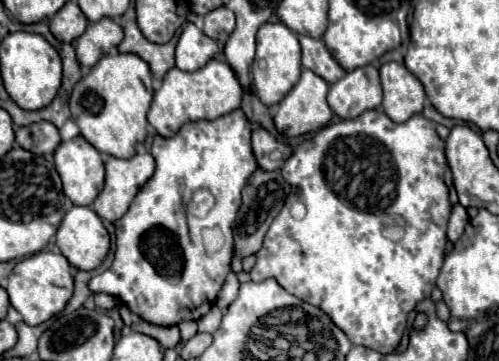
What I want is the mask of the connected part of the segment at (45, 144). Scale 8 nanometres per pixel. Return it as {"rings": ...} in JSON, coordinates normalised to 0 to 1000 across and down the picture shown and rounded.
{"rings":[[[80,335],[68,346],[36,352],[32,357],[32,396],[40,407],[48,407],[52,418],[64,418],[68,429],[100,429],[120,402],[120,374],[104,341]]]}

